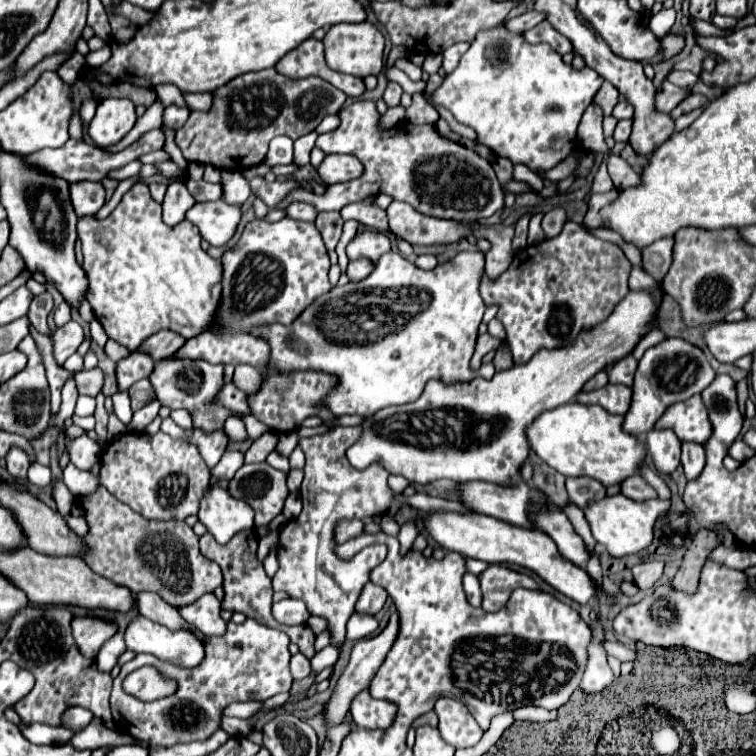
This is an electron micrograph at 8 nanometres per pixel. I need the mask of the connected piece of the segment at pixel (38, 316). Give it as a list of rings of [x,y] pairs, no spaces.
[[[45,291],[37,297],[33,297],[31,301],[31,307],[29,307],[29,321],[35,325],[35,329],[47,337],[51,337],[51,331],[49,331],[49,325],[47,325],[47,311],[53,309],[53,297]]]

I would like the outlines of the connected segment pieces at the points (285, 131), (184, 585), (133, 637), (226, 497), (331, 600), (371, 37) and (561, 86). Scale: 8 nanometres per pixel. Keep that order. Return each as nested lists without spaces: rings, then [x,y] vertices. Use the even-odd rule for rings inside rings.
[[[263,69],[263,71],[251,71],[245,75],[235,77],[227,85],[213,91],[215,105],[209,113],[203,111],[191,111],[187,123],[177,131],[175,143],[183,151],[187,161],[197,163],[209,163],[217,169],[247,169],[249,165],[259,165],[265,155],[267,147],[273,137],[287,135],[293,141],[301,135],[307,135],[315,131],[315,127],[323,121],[327,115],[339,113],[341,105],[345,103],[347,95],[339,89],[335,89],[331,83],[319,79],[319,77],[307,77],[303,81],[291,81],[287,77],[281,77],[275,69]]]
[[[99,487],[93,495],[81,497],[89,533],[83,537],[89,553],[85,563],[101,577],[129,587],[133,593],[151,591],[167,599],[169,605],[183,607],[195,603],[203,593],[213,593],[223,585],[221,569],[199,551],[199,537],[185,521],[149,521],[117,501]]]
[[[135,617],[127,631],[125,643],[129,651],[153,653],[161,661],[193,669],[203,663],[205,649],[203,643],[189,631],[171,631],[165,625],[153,623],[145,617]]]
[[[211,485],[201,501],[199,521],[215,537],[217,543],[227,543],[235,533],[253,529],[255,511],[241,499],[233,499],[225,489]]]
[[[335,427],[327,435],[299,439],[299,447],[307,459],[305,477],[299,489],[303,511],[297,519],[287,521],[287,525],[279,531],[279,571],[273,577],[275,591],[285,591],[289,597],[301,599],[311,615],[319,615],[329,621],[335,645],[341,645],[345,639],[345,625],[355,611],[355,603],[363,591],[363,585],[371,581],[371,569],[375,569],[387,555],[383,545],[373,545],[361,549],[351,559],[341,559],[335,553],[335,529],[341,519],[375,517],[395,499],[395,493],[387,483],[389,473],[383,469],[383,465],[355,469],[347,461],[345,451],[361,435],[361,427]]]
[[[369,21],[333,25],[327,31],[327,35],[323,37],[323,45],[325,45],[327,65],[333,71],[349,73],[349,75],[355,75],[355,77],[367,77],[367,75],[379,75],[379,71],[383,67],[385,39],[381,35],[381,31],[375,25],[371,25]]]
[[[499,27],[481,31],[479,37],[475,37],[471,49],[461,57],[457,69],[445,77],[443,85],[427,95],[427,101],[433,107],[441,105],[449,109],[459,123],[473,127],[479,143],[497,155],[509,157],[513,163],[525,163],[533,171],[549,171],[577,149],[577,125],[603,81],[605,79],[589,67],[575,71],[571,65],[565,65],[561,55],[547,43],[531,45],[521,35]]]

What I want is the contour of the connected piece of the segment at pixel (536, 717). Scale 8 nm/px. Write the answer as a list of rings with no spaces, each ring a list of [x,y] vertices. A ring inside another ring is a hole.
[[[527,705],[515,709],[513,717],[515,720],[543,723],[555,720],[555,711],[549,711],[549,709],[534,705]]]

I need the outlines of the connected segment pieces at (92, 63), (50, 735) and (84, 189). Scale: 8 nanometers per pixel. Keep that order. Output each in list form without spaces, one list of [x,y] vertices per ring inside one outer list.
[[[105,45],[99,51],[89,51],[87,57],[85,57],[85,61],[87,61],[89,67],[97,67],[97,65],[103,65],[109,57],[111,57],[111,51],[109,51],[109,45]]]
[[[41,723],[23,727],[21,733],[35,745],[61,745],[73,737],[73,733],[69,729],[49,727],[49,725],[41,725]]]
[[[77,181],[71,185],[71,201],[75,207],[75,213],[79,217],[97,213],[105,203],[105,189],[101,183],[93,181]]]

